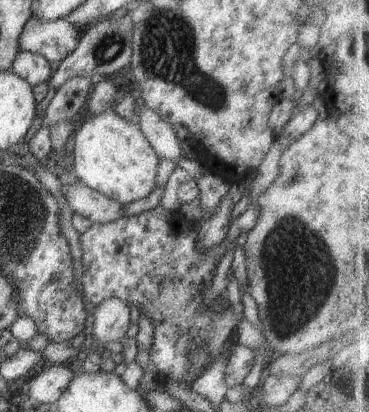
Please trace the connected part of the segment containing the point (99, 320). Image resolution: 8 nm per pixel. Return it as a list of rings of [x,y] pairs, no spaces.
[[[109,297],[96,305],[91,315],[89,338],[97,342],[120,341],[129,328],[129,305],[117,297]]]

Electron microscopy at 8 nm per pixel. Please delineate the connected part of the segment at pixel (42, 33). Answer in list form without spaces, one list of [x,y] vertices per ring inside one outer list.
[[[29,15],[19,33],[18,50],[40,54],[49,62],[59,62],[77,46],[79,35],[79,30],[64,17],[41,20]]]

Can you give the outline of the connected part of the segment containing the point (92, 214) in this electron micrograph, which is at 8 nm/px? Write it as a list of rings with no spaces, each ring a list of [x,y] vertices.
[[[77,179],[61,185],[60,191],[71,212],[88,218],[92,223],[105,224],[122,216],[121,204],[91,190]]]

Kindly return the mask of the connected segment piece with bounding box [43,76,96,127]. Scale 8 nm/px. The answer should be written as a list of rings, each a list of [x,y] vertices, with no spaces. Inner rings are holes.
[[[74,76],[55,89],[43,116],[43,125],[49,127],[75,116],[88,98],[95,80],[92,77]]]

